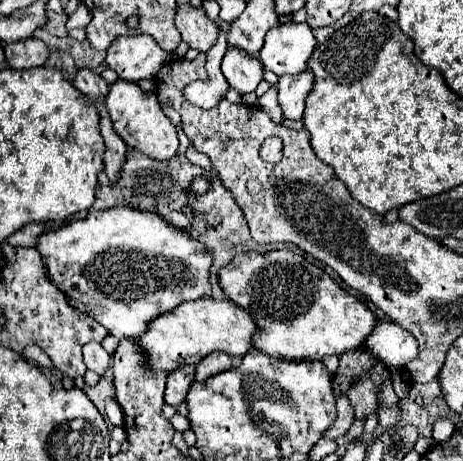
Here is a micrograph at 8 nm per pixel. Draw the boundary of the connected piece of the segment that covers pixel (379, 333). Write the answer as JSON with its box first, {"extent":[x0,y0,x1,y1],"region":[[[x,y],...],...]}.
{"extent":[365,321,417,369],"region":[[[379,321],[373,333],[367,337],[365,347],[379,355],[385,365],[393,365],[395,369],[403,369],[405,363],[417,359],[417,341],[405,329],[401,329],[393,321]]]}

